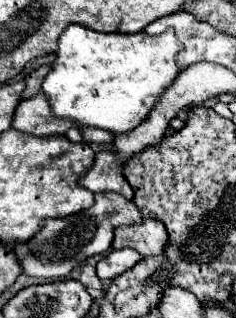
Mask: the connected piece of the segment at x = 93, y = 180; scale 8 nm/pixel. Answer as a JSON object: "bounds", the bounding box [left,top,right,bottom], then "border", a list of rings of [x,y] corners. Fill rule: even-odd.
{"bounds":[81,152,133,200],"border":[[[97,152],[95,164],[81,180],[81,186],[85,186],[91,192],[117,192],[125,196],[127,200],[133,198],[133,188],[127,184],[123,176],[123,166],[119,164],[119,156],[115,152]]]}

